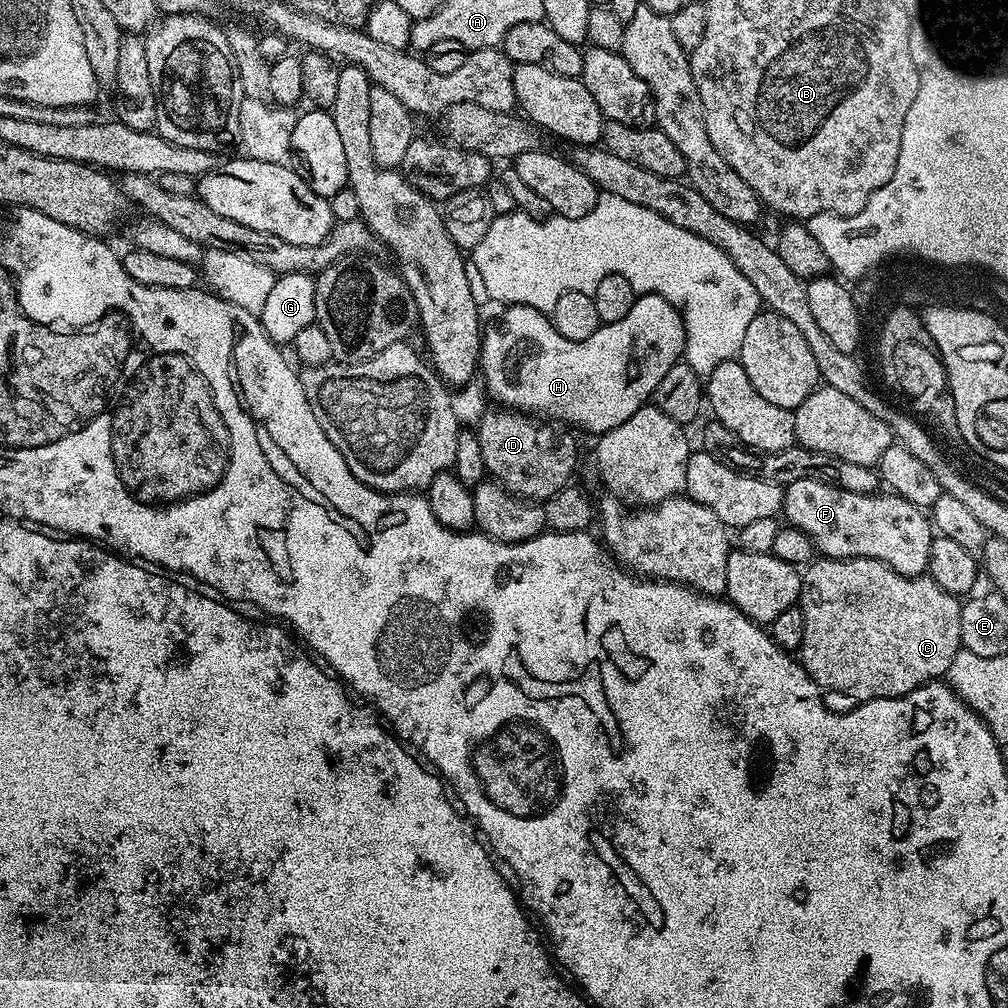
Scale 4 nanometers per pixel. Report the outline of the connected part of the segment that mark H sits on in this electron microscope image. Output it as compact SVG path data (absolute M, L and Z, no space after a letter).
M637 295L626 318L600 324L584 340L562 338L551 319L537 308L525 304L509 304L503 311L489 328L487 325L483 329L480 338L478 372L484 375L482 388L487 399L497 400L500 403L497 405L520 414L537 412L540 415L537 417L573 429L585 428L588 432L603 434L614 430L614 426L622 426L622 422L626 422L630 414L645 407L655 397L658 382L662 382L666 370L681 363L684 355L684 319L680 317L679 310L661 296Z

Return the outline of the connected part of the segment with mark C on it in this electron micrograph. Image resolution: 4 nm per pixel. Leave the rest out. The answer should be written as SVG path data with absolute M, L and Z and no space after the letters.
M816 558L803 569L800 577L800 599L798 606L802 610L802 618L806 618L806 638L802 638L802 646L798 653L804 668L812 675L815 684L821 689L832 692L841 692L844 696L853 696L853 701L865 700L889 700L895 696L905 696L916 688L922 688L926 684L939 681L947 677L950 670L950 662L954 662L954 654L958 654L962 647L960 642L960 606L961 601L950 595L938 582L934 582L931 576L903 576L895 572L890 566L886 566L877 560L870 558L850 558L849 560L830 560Z

